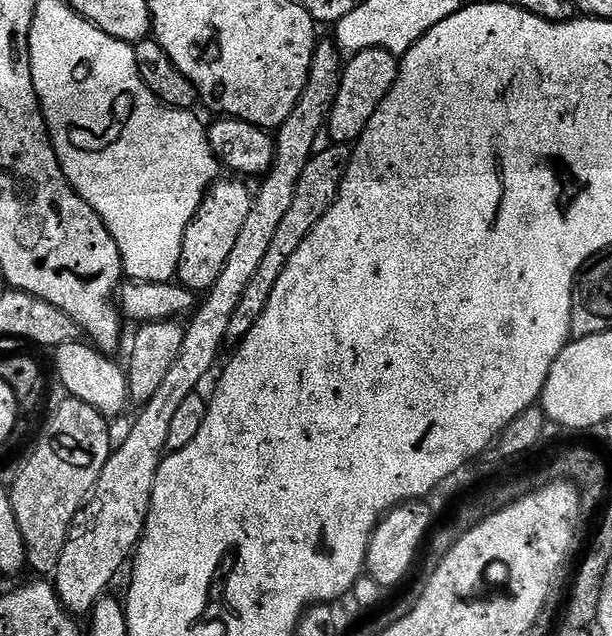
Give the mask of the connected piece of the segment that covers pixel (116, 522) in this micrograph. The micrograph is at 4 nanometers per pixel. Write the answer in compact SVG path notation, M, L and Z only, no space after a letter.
M318 40L307 87L295 105L295 111L291 111L281 128L276 130L273 166L264 174L260 182L262 185L255 189L251 215L247 215L247 223L243 223L243 231L239 231L239 239L231 251L231 259L227 259L223 267L223 275L215 279L195 312L188 318L183 347L179 347L175 363L171 363L171 371L167 371L159 391L151 395L147 404L140 406L138 413L141 414L134 419L121 446L118 449L116 446L110 452L97 486L73 522L69 539L59 555L57 571L51 577L63 607L71 614L92 613L97 600L106 596L108 589L105 588L116 579L117 572L124 565L126 568L141 541L151 507L155 475L166 452L171 418L175 416L183 399L187 399L187 395L202 388L201 380L212 371L221 348L229 341L227 327L231 327L231 315L235 315L235 307L239 307L243 291L247 291L259 263L263 263L263 258L271 248L275 230L283 224L283 218L295 200L295 187L299 187L299 179L318 148L317 140L326 132L329 116L335 107L335 95L339 95L342 68L343 54L336 44L332 40Z

